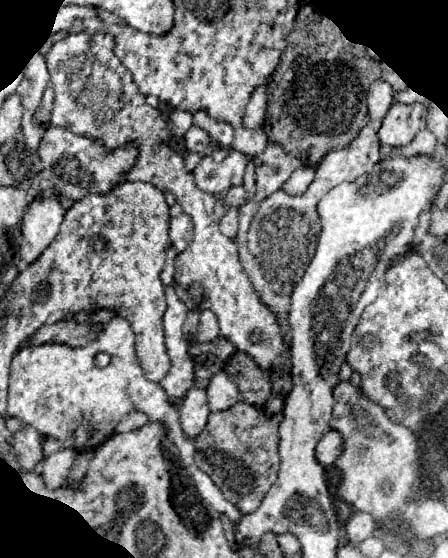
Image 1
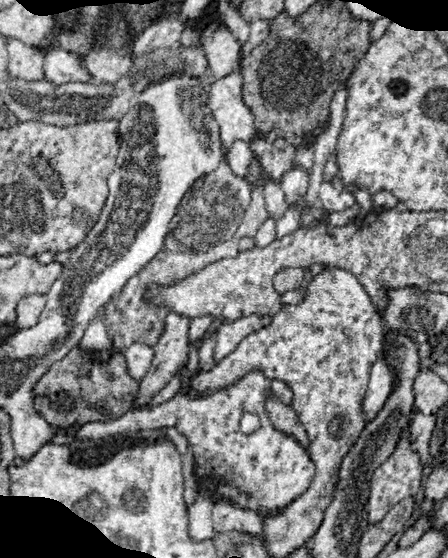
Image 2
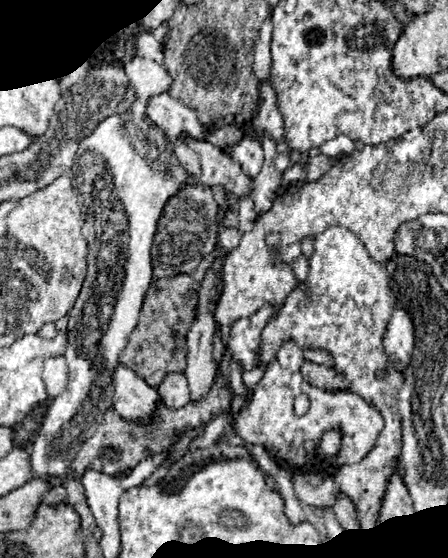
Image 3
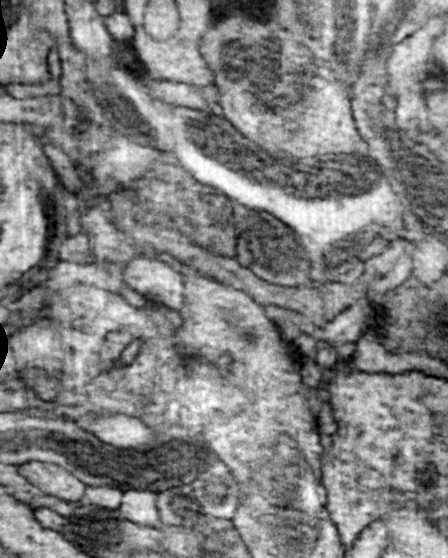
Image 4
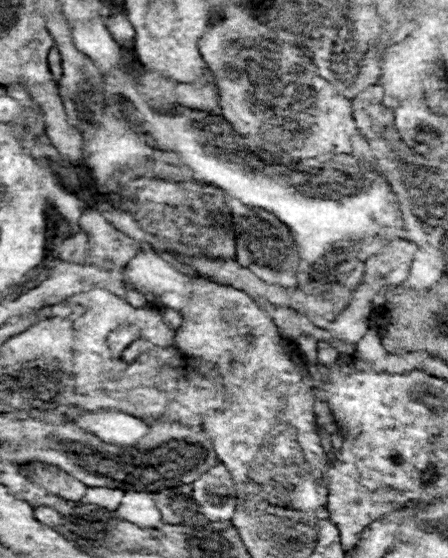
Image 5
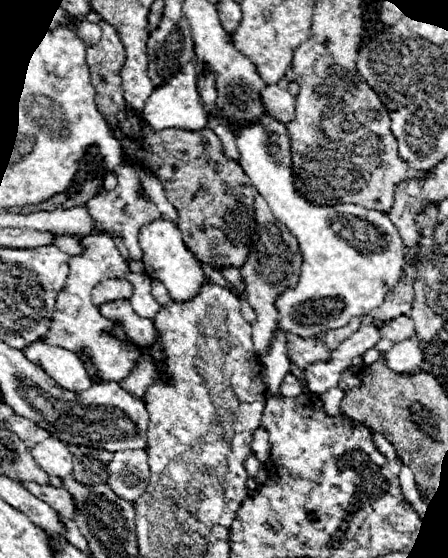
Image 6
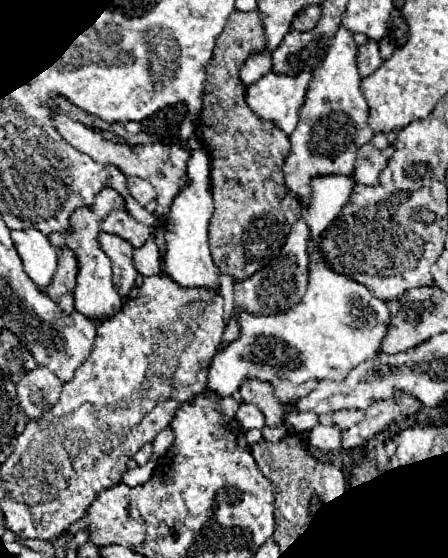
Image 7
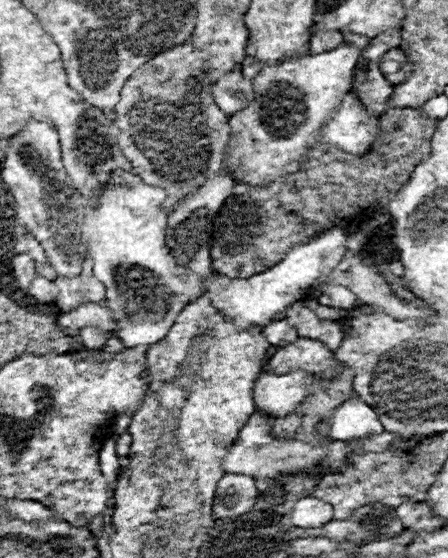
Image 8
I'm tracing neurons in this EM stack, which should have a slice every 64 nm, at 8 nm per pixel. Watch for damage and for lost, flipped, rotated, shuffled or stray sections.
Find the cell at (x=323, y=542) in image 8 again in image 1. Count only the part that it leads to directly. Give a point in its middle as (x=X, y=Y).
(x=8, y=119)

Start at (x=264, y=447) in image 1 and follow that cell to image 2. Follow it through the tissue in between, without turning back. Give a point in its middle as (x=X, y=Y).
(x=77, y=389)

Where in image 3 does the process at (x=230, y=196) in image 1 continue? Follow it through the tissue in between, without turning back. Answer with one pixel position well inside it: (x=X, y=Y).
(x=217, y=168)

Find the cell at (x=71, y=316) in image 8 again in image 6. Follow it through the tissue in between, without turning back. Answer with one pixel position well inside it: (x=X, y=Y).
(x=302, y=352)

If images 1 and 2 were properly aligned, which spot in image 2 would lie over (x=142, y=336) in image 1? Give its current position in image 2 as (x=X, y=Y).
(x=237, y=377)

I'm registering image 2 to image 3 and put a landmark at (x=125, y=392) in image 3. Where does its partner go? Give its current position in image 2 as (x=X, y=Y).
(x=89, y=347)

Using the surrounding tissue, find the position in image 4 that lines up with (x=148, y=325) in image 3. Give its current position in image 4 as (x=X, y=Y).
(x=197, y=195)

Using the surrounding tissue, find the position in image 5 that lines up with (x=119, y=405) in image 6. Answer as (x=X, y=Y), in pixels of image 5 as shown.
(x=178, y=437)

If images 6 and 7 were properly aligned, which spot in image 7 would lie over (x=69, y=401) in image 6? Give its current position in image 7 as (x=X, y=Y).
(x=28, y=300)

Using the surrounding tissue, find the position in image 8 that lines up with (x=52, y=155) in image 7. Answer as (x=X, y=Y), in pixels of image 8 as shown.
(x=422, y=352)

